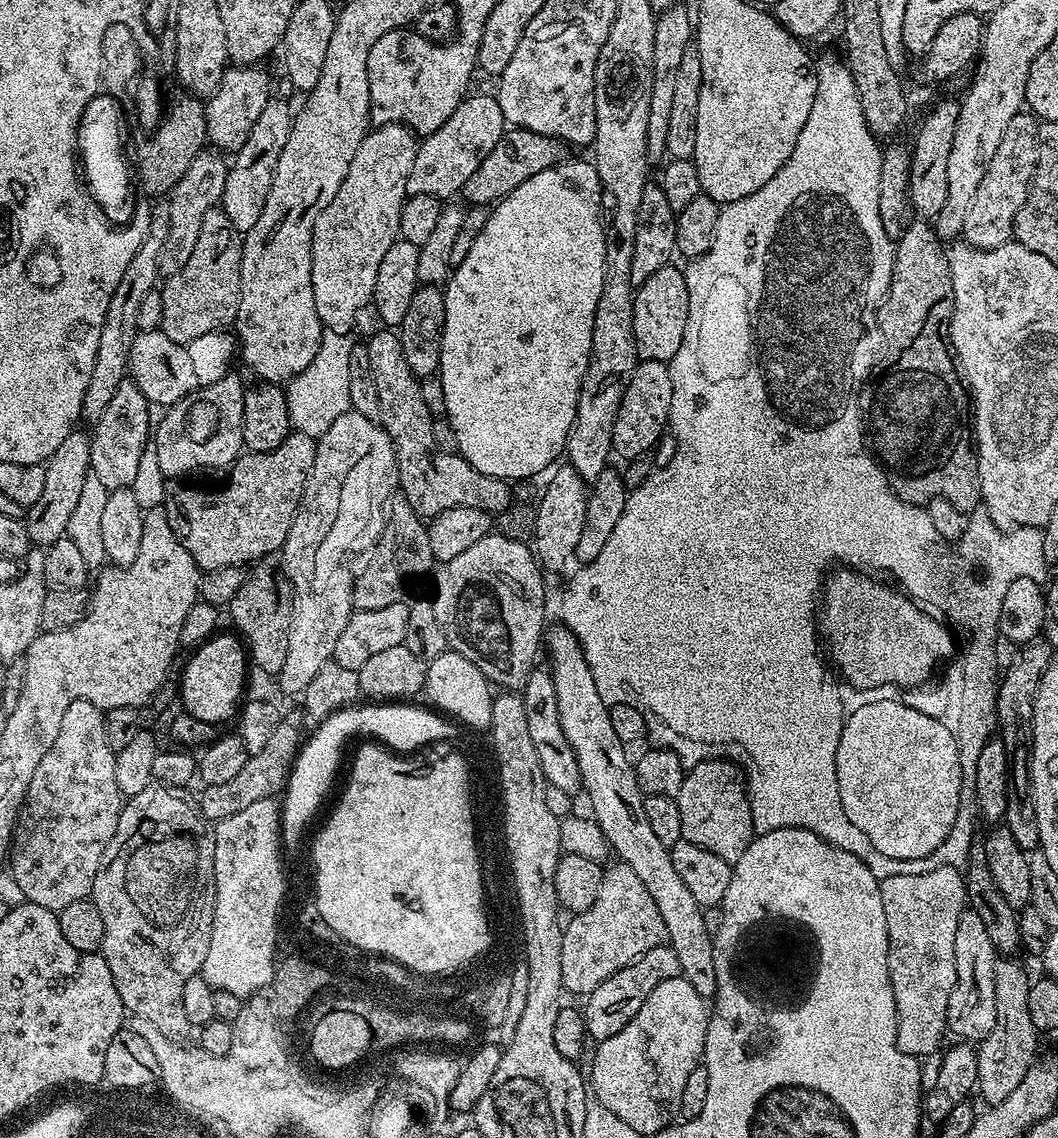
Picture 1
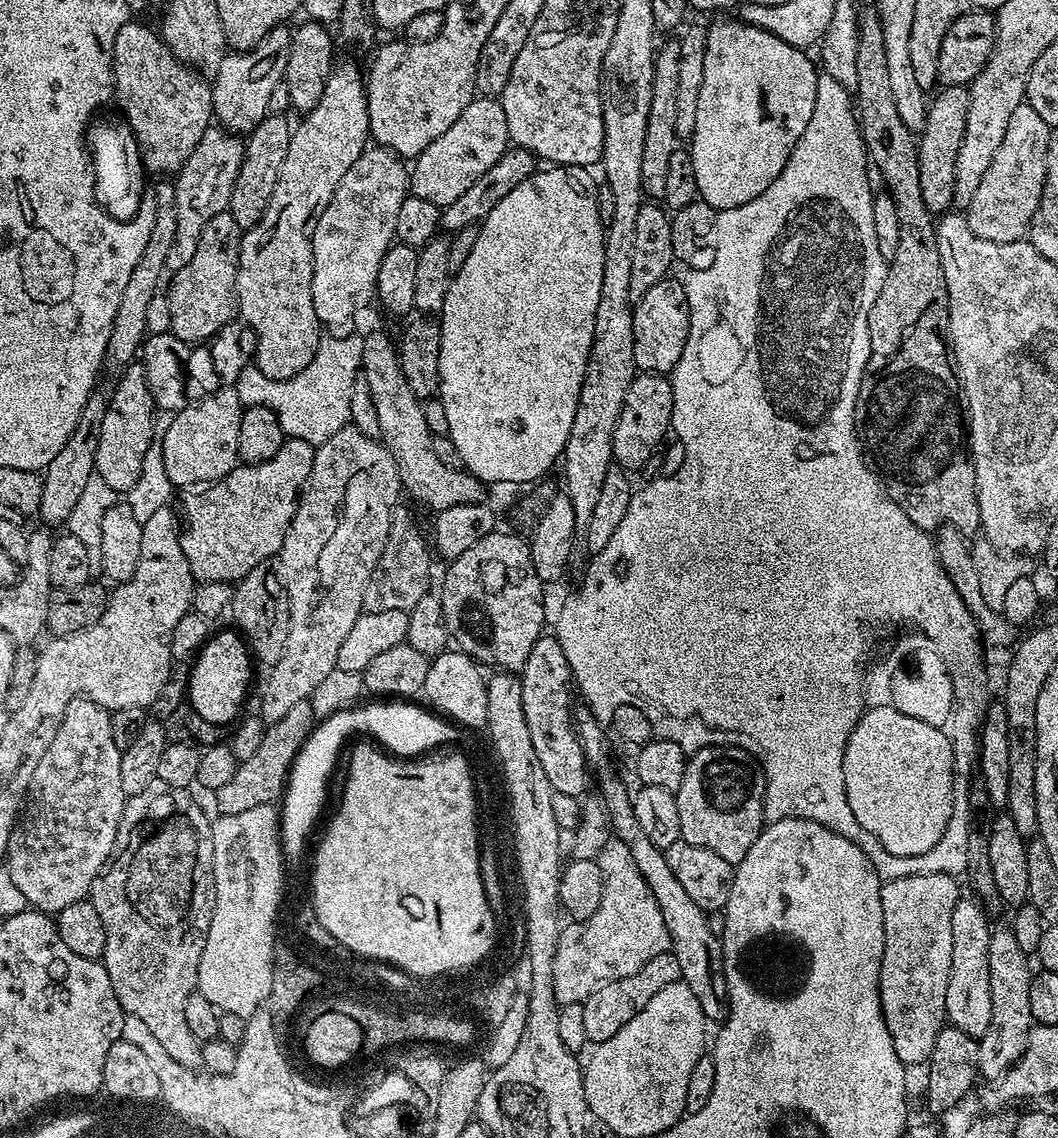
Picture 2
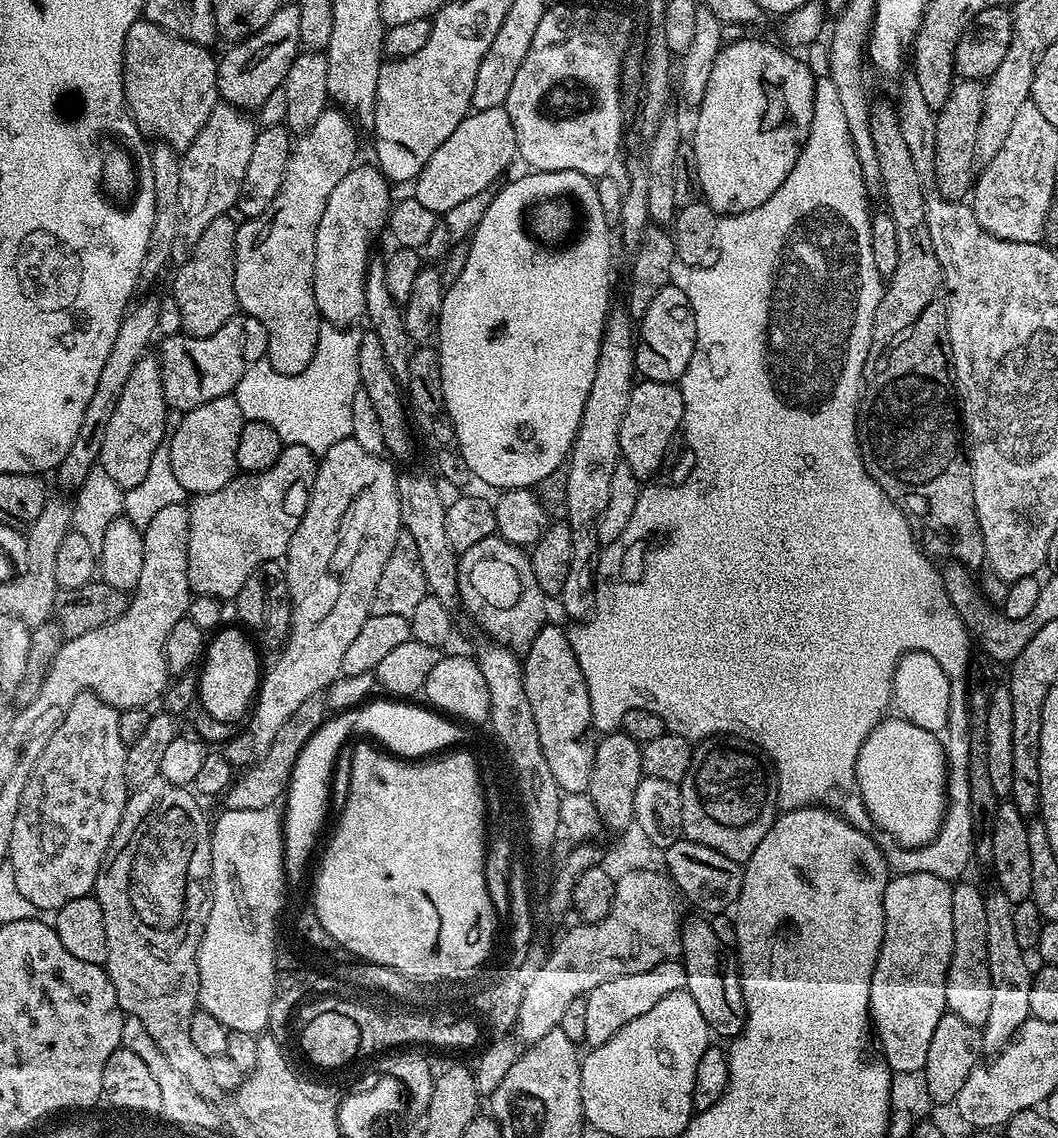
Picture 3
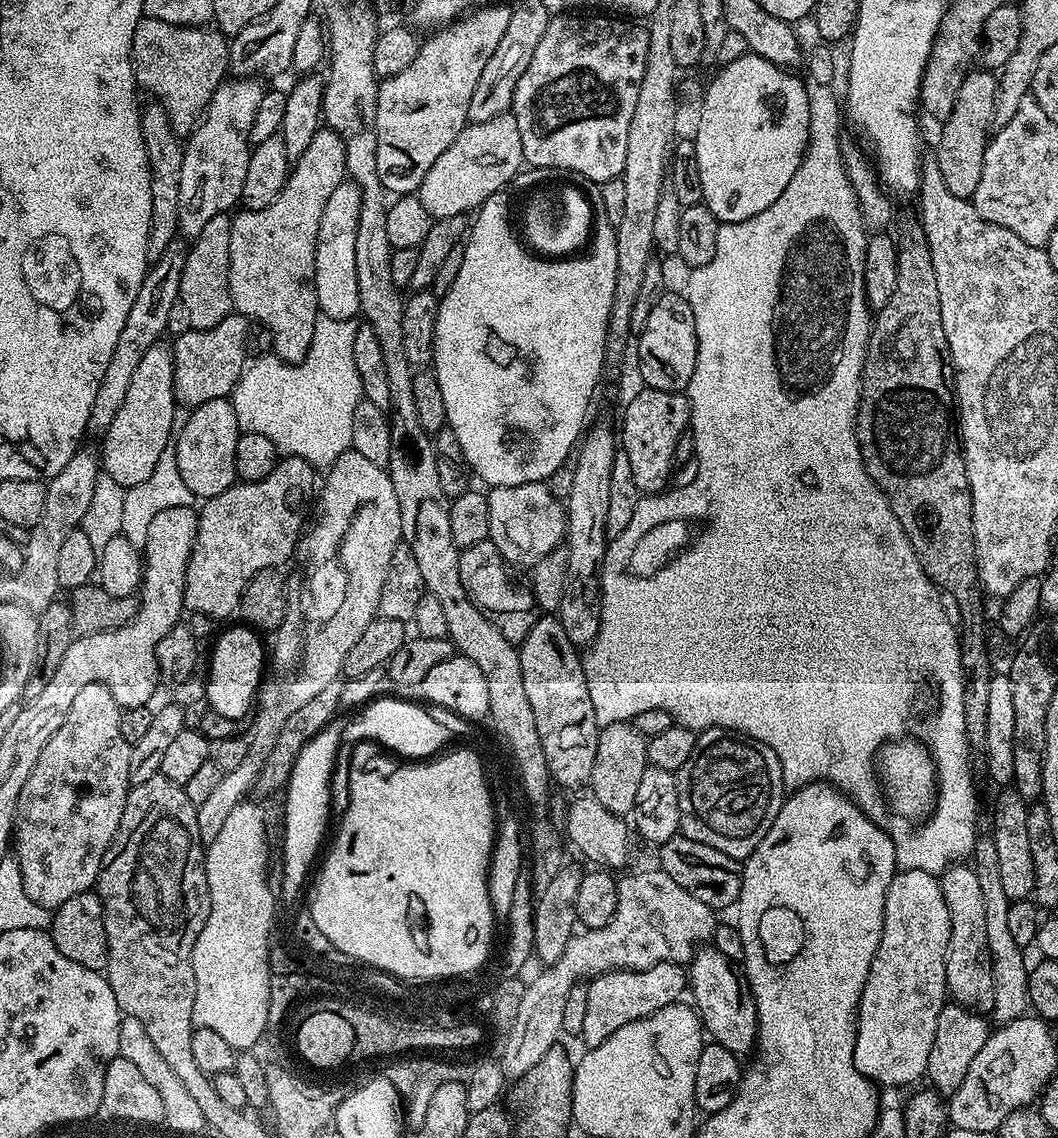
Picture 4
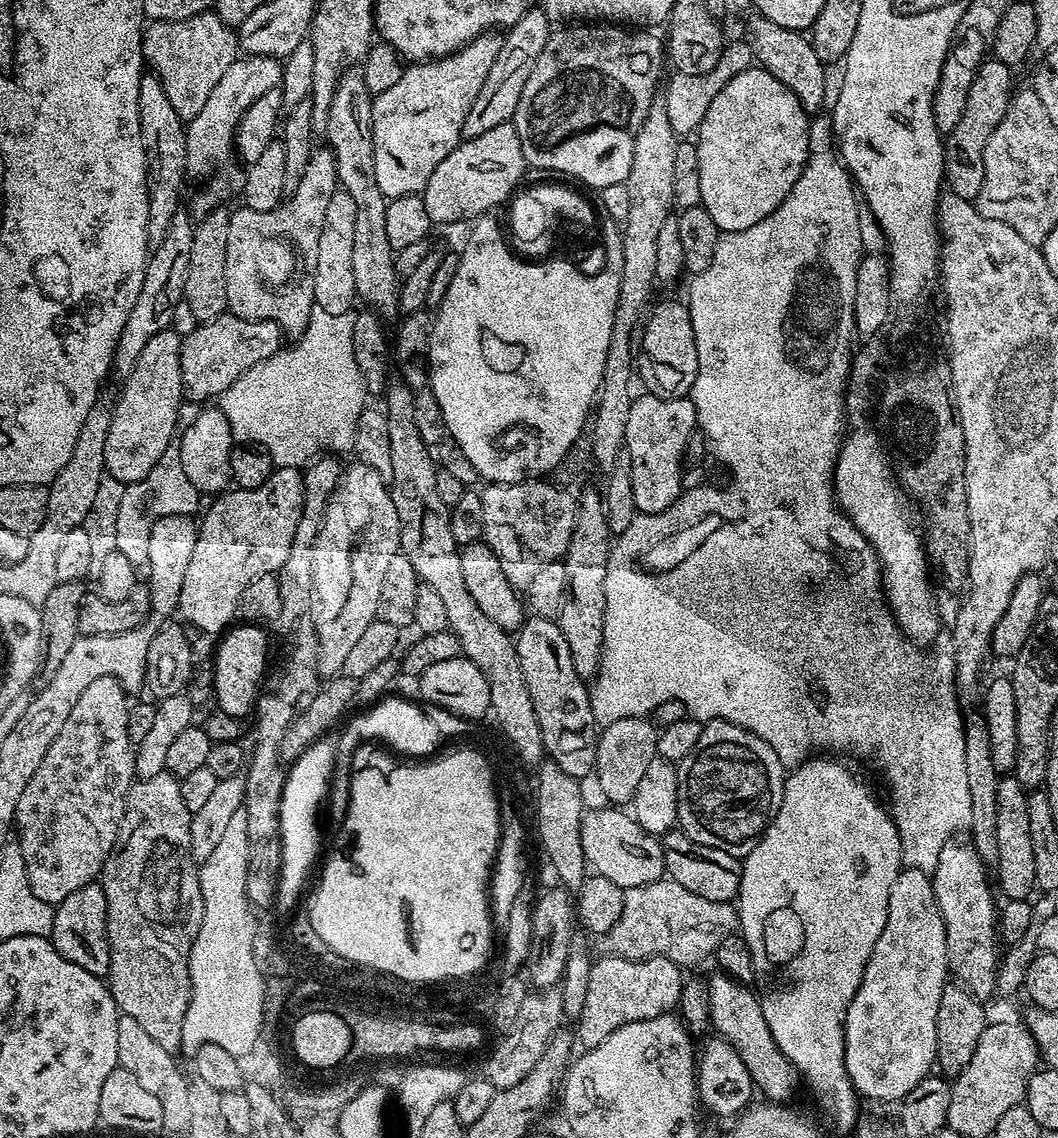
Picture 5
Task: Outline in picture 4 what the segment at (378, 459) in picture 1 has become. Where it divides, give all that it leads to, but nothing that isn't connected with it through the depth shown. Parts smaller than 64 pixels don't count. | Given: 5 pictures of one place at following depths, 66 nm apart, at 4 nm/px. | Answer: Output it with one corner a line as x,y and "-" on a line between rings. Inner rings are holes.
349,450
330,465
326,475
328,477
325,480
323,477
315,505
316,525
306,536
308,621
304,624
304,644
302,640
298,670
269,684
267,681
261,687
254,708
256,721
252,724
246,758
242,758
238,770
224,774
222,782
218,782
206,802
196,805
198,834
205,845
218,838
234,806
245,803
249,799
248,791
257,787
260,772
270,758
270,750
274,750
274,742
278,734
282,734
282,726
286,726
286,718
290,718
294,710
310,702
310,698
316,697
321,690
326,690
326,686
341,679
346,654
350,654
350,649
365,632
366,626
377,619
388,567
394,558
394,550
402,544
398,498
387,471
381,465

